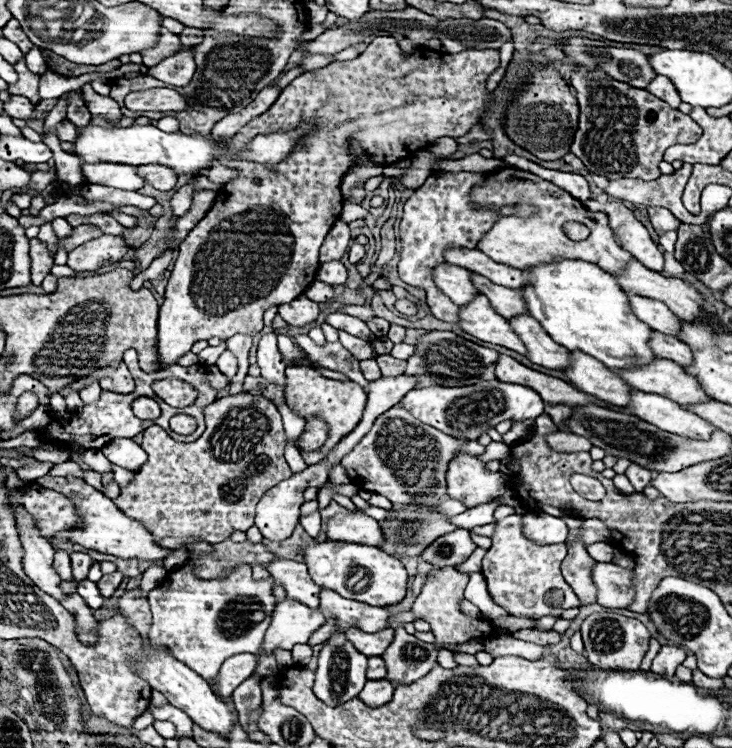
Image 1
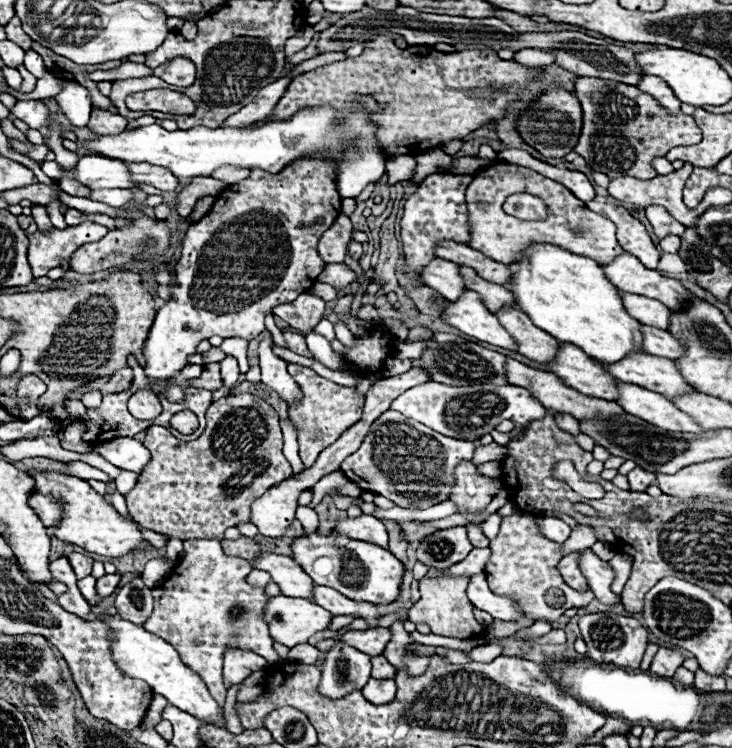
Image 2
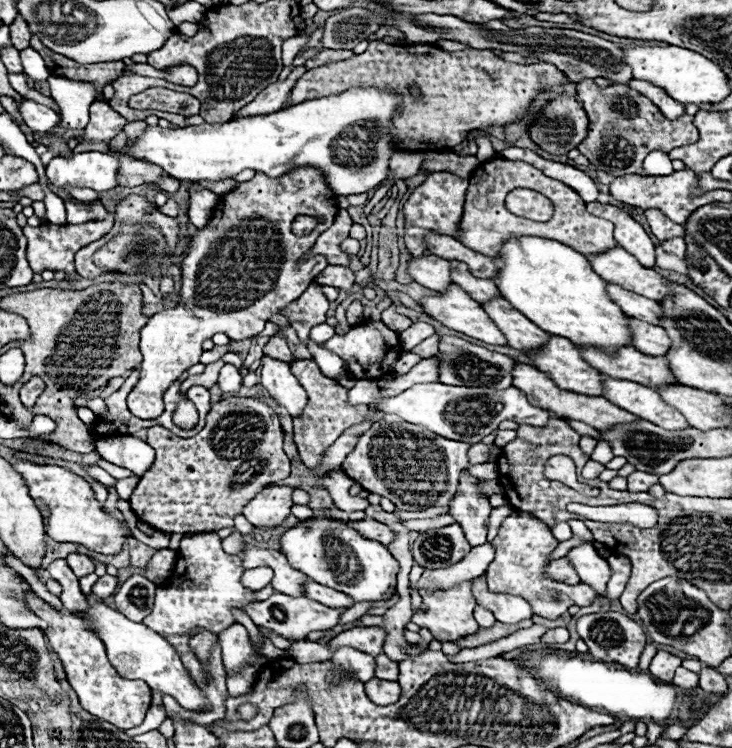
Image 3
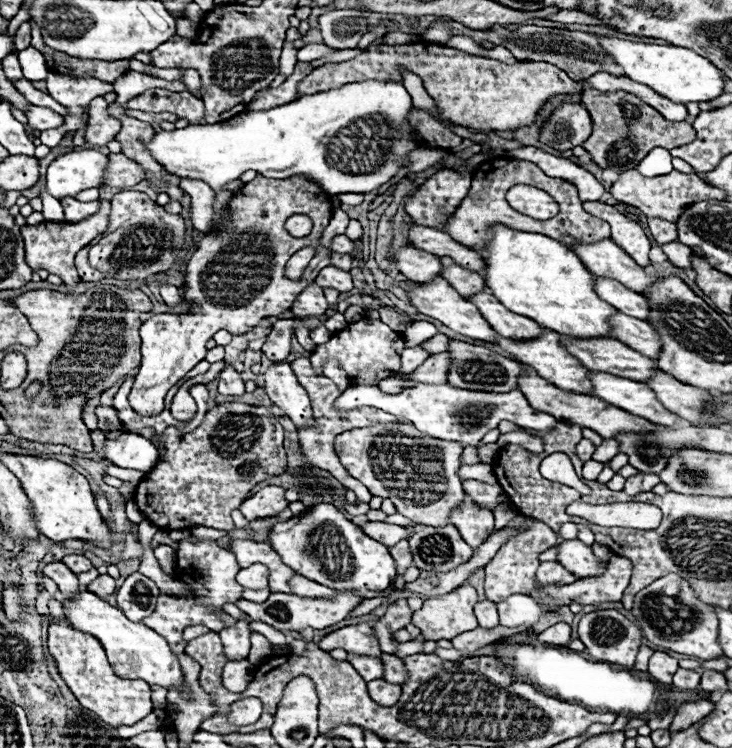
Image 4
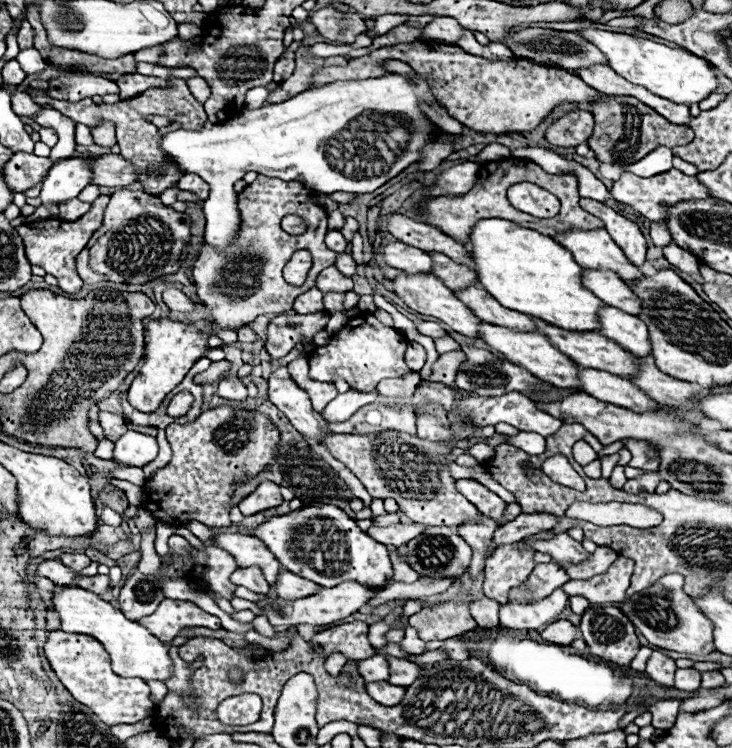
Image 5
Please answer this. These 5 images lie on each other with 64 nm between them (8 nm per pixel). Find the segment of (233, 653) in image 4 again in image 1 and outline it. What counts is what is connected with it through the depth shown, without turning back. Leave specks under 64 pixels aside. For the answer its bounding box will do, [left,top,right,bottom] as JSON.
[214,652,258,698]

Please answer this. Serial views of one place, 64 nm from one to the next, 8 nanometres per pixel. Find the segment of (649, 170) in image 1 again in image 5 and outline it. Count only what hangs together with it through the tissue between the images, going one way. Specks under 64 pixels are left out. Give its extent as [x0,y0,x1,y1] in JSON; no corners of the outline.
[588,96,694,164]

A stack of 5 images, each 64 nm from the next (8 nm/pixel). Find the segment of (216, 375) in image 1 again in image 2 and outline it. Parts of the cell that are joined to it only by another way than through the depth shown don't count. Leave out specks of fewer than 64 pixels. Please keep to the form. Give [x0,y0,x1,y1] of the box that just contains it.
[188,362,222,391]

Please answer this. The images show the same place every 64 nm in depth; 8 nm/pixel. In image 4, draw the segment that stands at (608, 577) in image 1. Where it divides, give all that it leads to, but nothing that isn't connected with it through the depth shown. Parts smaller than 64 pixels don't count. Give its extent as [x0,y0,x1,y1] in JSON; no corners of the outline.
[556,538,604,578]

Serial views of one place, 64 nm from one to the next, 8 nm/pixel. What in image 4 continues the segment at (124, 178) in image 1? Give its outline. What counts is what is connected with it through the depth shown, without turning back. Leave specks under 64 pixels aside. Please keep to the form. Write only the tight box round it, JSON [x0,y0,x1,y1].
[46,150,108,198]

